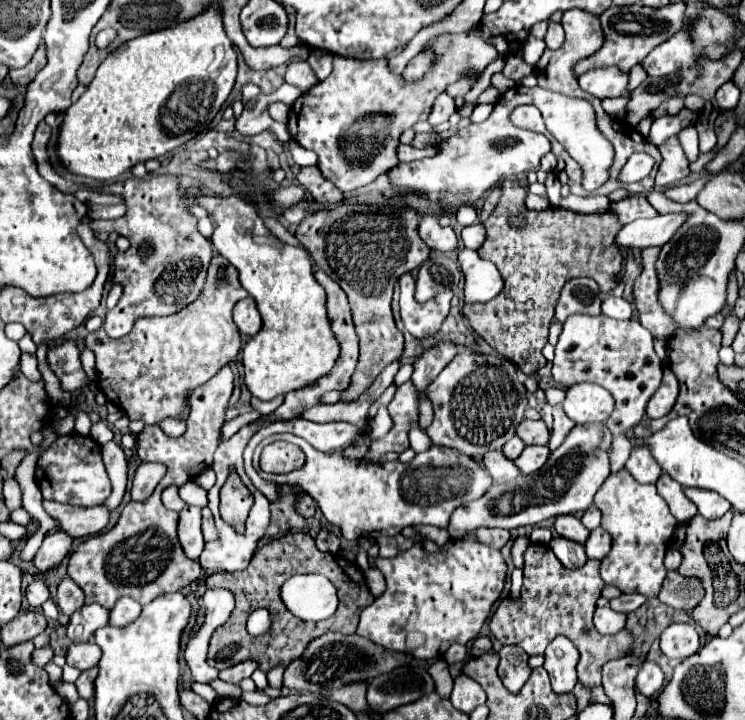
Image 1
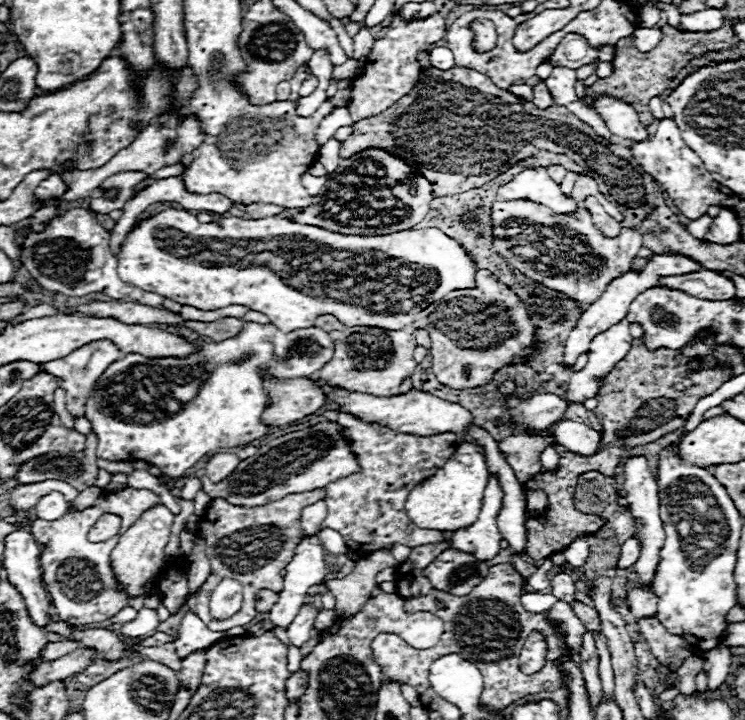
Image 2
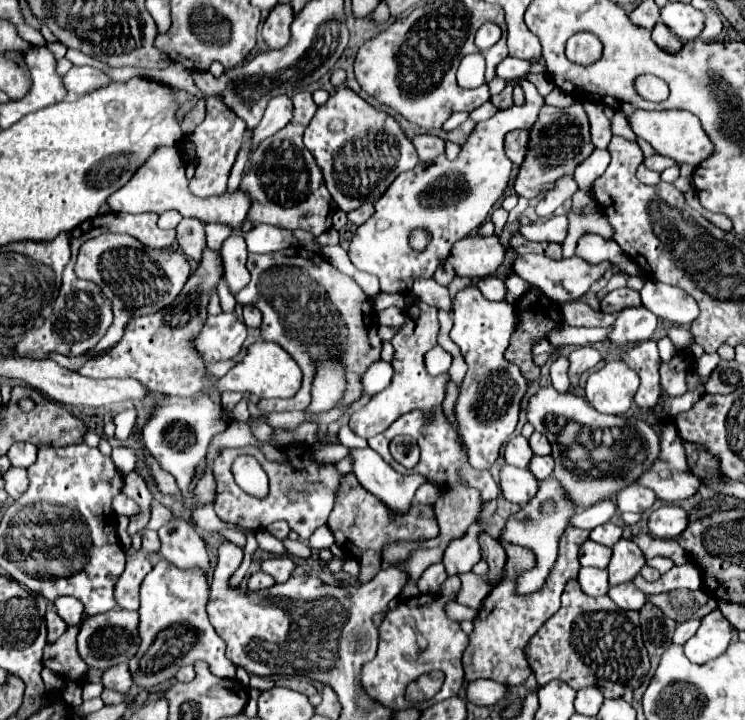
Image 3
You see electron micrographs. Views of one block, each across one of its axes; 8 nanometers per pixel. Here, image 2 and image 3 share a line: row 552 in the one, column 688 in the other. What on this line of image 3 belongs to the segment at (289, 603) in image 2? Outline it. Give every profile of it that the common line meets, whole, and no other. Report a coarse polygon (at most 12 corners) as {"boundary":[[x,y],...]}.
{"boundary":[[648,280],[642,304],[678,326],[698,316],[696,300],[676,286]]}

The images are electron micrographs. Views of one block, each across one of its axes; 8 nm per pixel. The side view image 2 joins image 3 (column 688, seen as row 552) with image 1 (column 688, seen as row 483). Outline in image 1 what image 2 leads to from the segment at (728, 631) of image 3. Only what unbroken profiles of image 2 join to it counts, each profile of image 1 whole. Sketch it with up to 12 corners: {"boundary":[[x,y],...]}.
{"boundary":[[670,624],[660,636],[668,658],[696,654],[700,638],[690,624]]}

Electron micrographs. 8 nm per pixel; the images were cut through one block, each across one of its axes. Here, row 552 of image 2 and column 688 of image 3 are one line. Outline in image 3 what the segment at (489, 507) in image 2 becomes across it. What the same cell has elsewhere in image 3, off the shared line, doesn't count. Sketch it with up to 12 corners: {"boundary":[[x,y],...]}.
{"boundary":[[672,422],[660,428],[660,454],[634,484],[662,502],[696,494],[700,482],[686,466]]}

